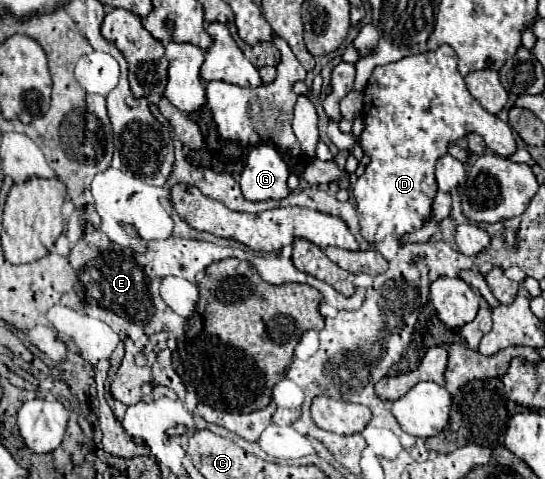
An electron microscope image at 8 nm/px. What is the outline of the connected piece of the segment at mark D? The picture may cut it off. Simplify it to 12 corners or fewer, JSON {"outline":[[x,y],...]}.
{"outline":[[450,46],[376,66],[354,182],[360,234],[430,220],[434,164],[470,132],[516,152]]}

